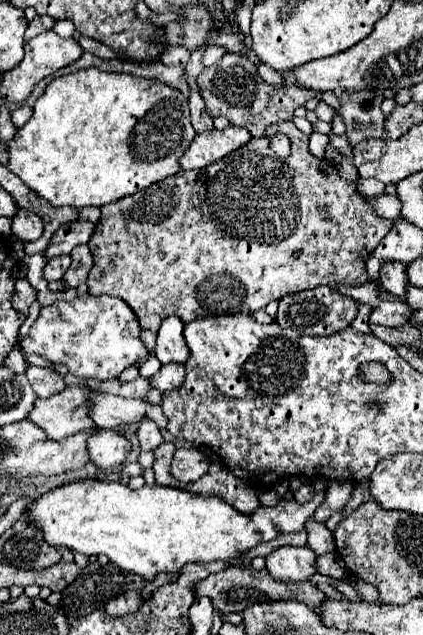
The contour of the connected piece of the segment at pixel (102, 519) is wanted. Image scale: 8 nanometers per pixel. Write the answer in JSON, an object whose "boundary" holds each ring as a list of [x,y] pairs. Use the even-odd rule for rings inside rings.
{"boundary":[[[76,481],[62,487],[56,487],[44,495],[40,495],[32,507],[26,511],[28,519],[42,529],[44,539],[54,547],[68,547],[74,553],[84,555],[106,555],[114,565],[118,565],[124,571],[136,573],[144,577],[146,581],[156,579],[160,573],[176,573],[180,567],[192,561],[224,561],[224,563],[238,563],[250,549],[264,541],[272,541],[278,535],[284,533],[296,533],[304,529],[304,523],[308,515],[314,513],[318,507],[318,499],[324,497],[324,493],[318,493],[310,503],[296,503],[280,499],[274,507],[258,505],[256,513],[252,517],[242,517],[242,513],[236,513],[232,505],[226,501],[220,501],[220,497],[200,497],[196,493],[188,493],[186,489],[178,487],[148,487],[134,491],[128,485],[122,483],[102,483],[102,481]]]}

